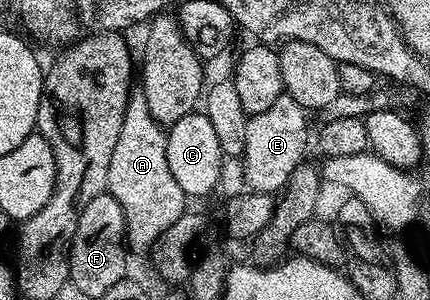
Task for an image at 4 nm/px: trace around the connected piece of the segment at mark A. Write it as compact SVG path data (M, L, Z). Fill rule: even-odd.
M140 93L131 94L126 106L124 125L120 125L120 141L112 149L112 165L108 165L108 194L122 206L126 222L125 246L131 252L149 252L167 227L187 214L188 196L180 189L172 169L168 169L166 131L148 111L148 101Z

